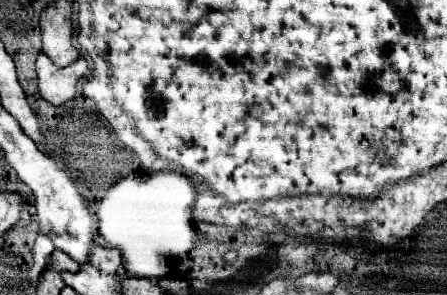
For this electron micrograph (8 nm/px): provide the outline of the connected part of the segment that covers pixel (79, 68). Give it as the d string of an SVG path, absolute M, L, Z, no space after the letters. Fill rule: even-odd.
M43 52L37 56L37 76L39 92L53 106L61 106L75 96L77 82L91 74L85 58L79 58L75 64L59 68Z

